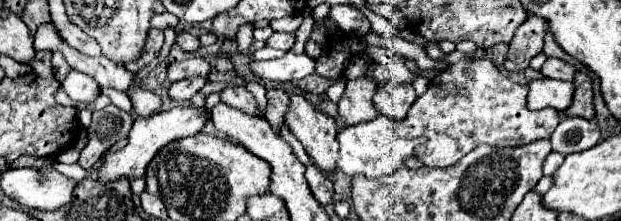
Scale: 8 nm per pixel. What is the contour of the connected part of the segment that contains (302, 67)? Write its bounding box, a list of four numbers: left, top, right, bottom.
[250,52,314,82]

